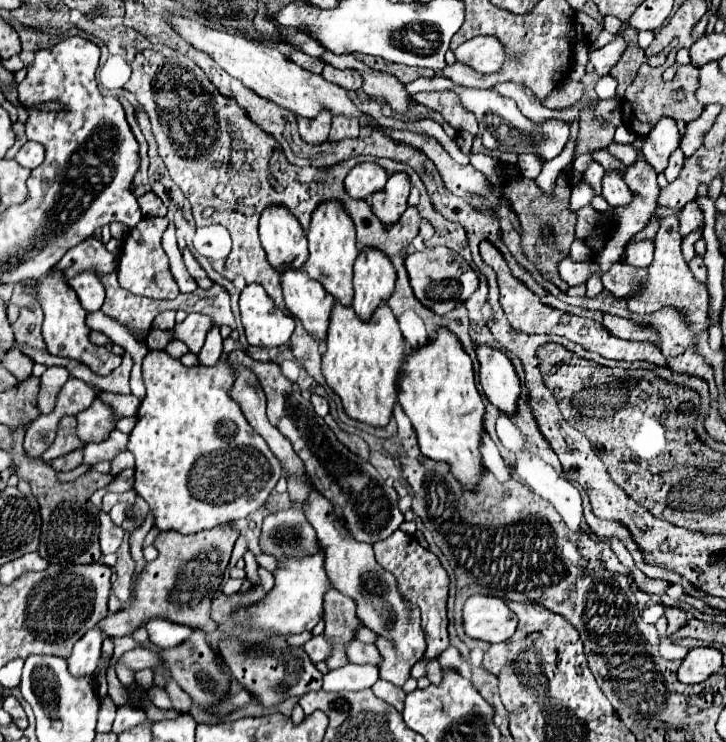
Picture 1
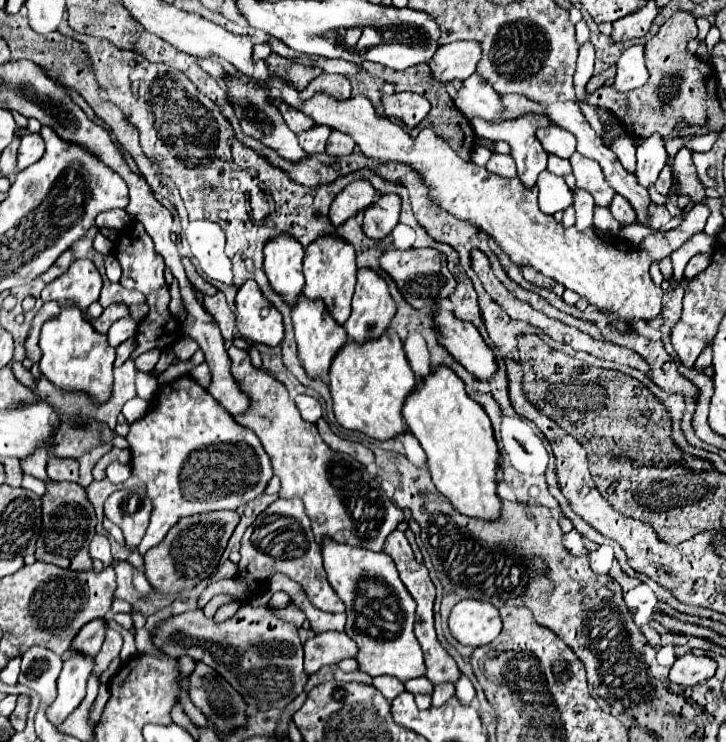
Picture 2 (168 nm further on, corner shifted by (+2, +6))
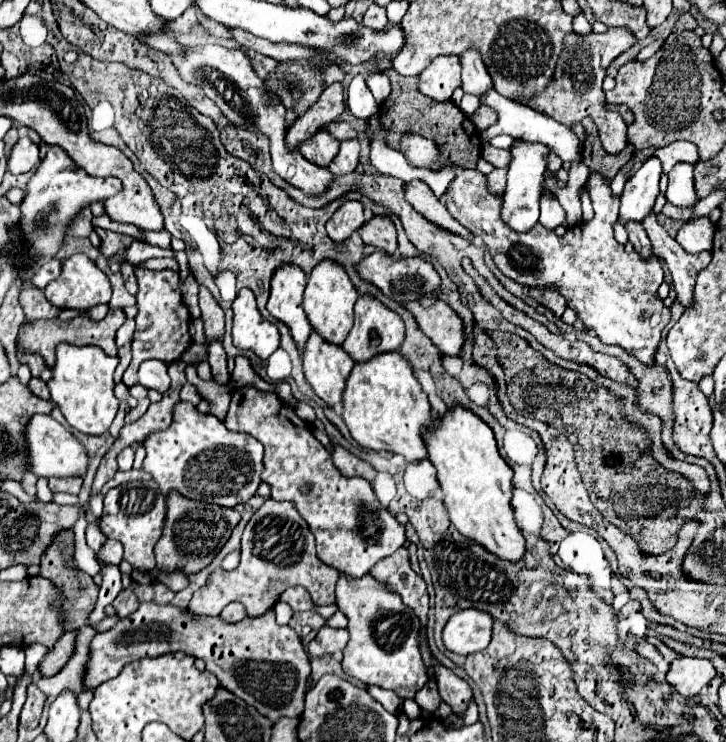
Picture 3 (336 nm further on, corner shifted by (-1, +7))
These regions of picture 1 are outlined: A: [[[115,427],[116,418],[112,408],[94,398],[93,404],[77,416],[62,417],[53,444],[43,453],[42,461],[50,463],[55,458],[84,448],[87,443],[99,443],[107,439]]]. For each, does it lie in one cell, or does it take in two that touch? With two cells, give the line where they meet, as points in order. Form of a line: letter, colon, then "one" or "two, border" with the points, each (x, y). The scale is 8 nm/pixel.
A: two, border (76, 416), (77, 437), (84, 444)

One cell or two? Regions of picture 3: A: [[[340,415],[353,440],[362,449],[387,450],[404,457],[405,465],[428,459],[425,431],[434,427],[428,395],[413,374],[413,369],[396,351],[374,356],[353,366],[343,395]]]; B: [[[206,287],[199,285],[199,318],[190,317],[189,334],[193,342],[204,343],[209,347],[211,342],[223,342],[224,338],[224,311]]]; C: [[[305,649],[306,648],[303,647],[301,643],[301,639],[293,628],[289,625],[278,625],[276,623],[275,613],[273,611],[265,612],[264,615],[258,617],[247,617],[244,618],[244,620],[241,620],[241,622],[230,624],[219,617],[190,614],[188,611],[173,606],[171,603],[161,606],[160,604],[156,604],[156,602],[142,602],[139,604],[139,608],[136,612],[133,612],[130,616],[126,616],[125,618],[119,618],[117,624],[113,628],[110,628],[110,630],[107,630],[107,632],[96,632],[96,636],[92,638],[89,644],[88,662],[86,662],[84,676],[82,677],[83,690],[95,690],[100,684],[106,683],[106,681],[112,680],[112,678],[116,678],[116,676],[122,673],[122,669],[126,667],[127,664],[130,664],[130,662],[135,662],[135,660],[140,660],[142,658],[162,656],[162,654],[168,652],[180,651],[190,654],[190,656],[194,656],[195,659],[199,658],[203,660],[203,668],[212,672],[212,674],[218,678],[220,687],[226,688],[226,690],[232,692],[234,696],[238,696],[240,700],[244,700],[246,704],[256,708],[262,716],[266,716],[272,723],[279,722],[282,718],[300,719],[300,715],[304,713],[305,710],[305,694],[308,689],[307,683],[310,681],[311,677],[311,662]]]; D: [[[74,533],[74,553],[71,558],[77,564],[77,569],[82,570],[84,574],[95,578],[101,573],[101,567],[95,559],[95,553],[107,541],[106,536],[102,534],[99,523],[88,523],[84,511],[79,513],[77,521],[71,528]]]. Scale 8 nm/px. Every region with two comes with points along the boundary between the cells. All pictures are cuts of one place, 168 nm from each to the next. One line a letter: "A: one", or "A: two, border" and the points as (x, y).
A: one
B: two, border (199, 316), (204, 334), (203, 342)
C: one
D: two, border (88, 523), (84, 530), (84, 539), (94, 553)

